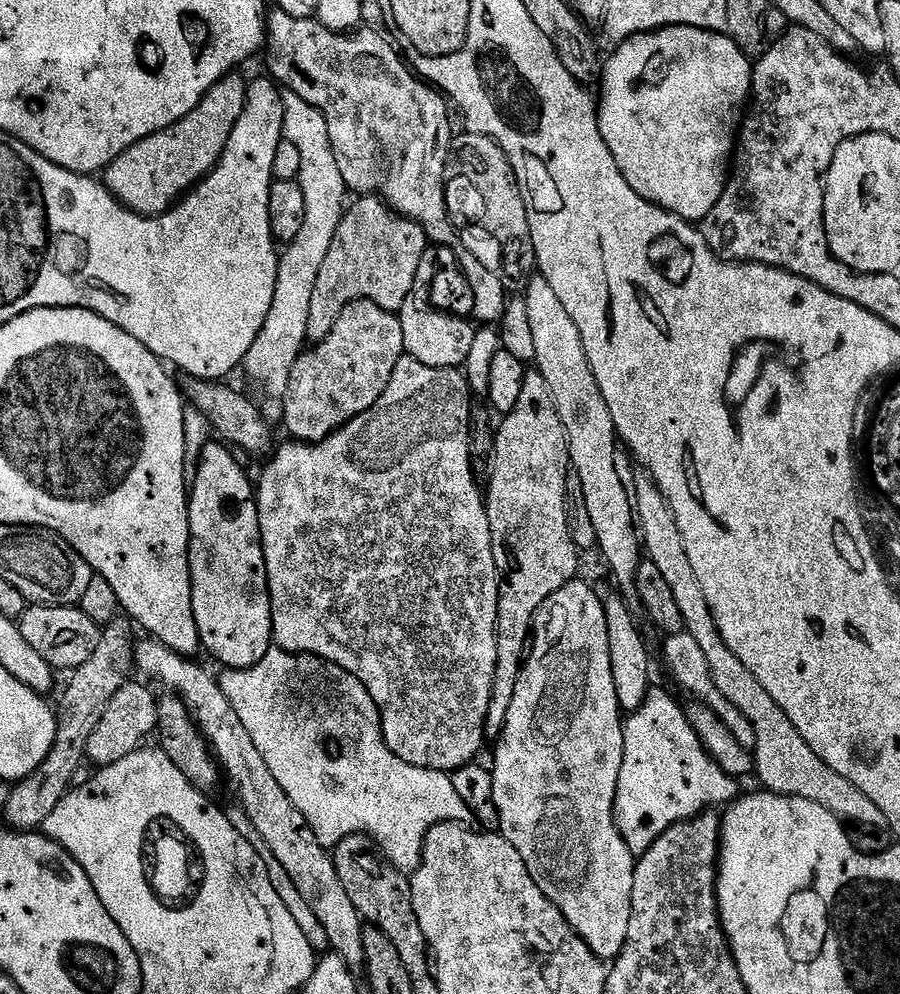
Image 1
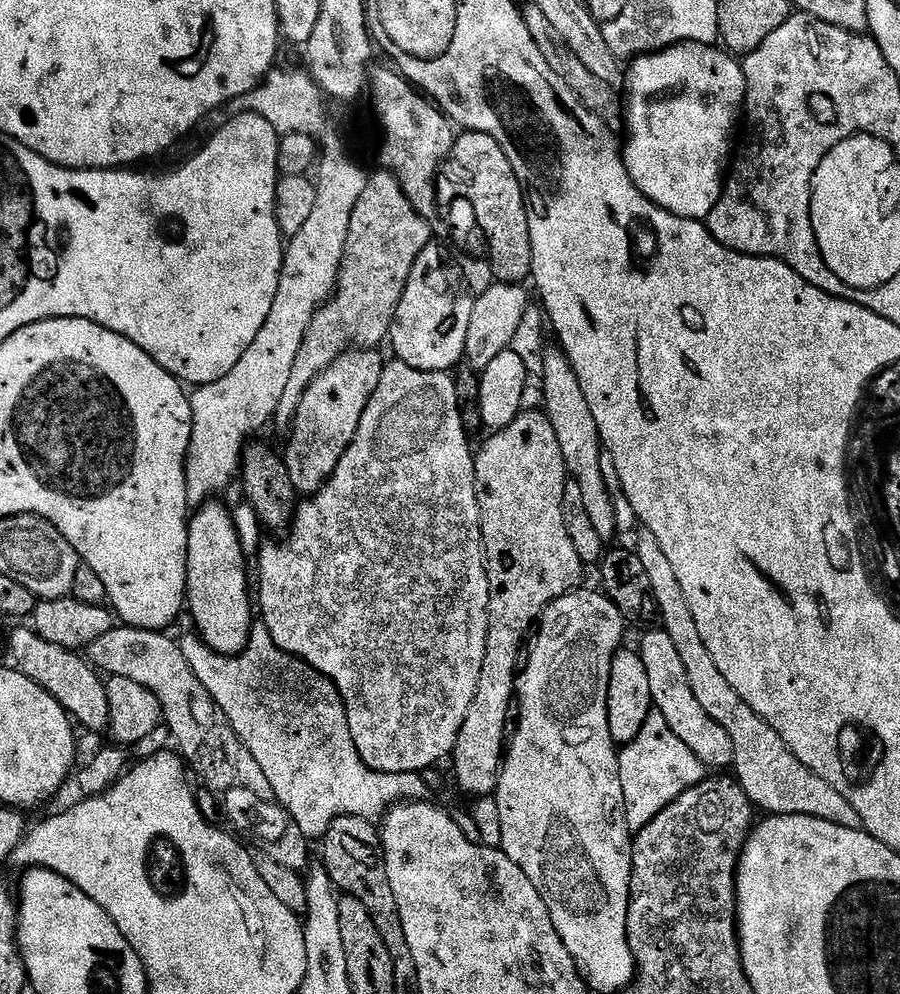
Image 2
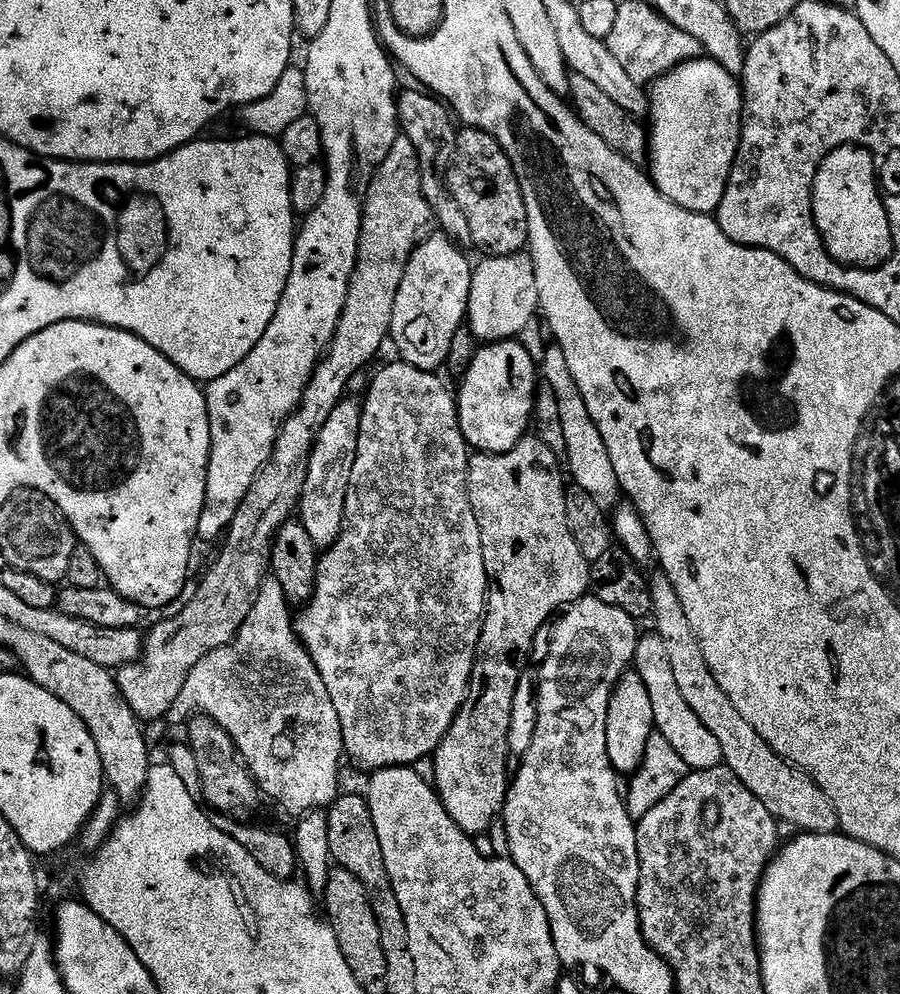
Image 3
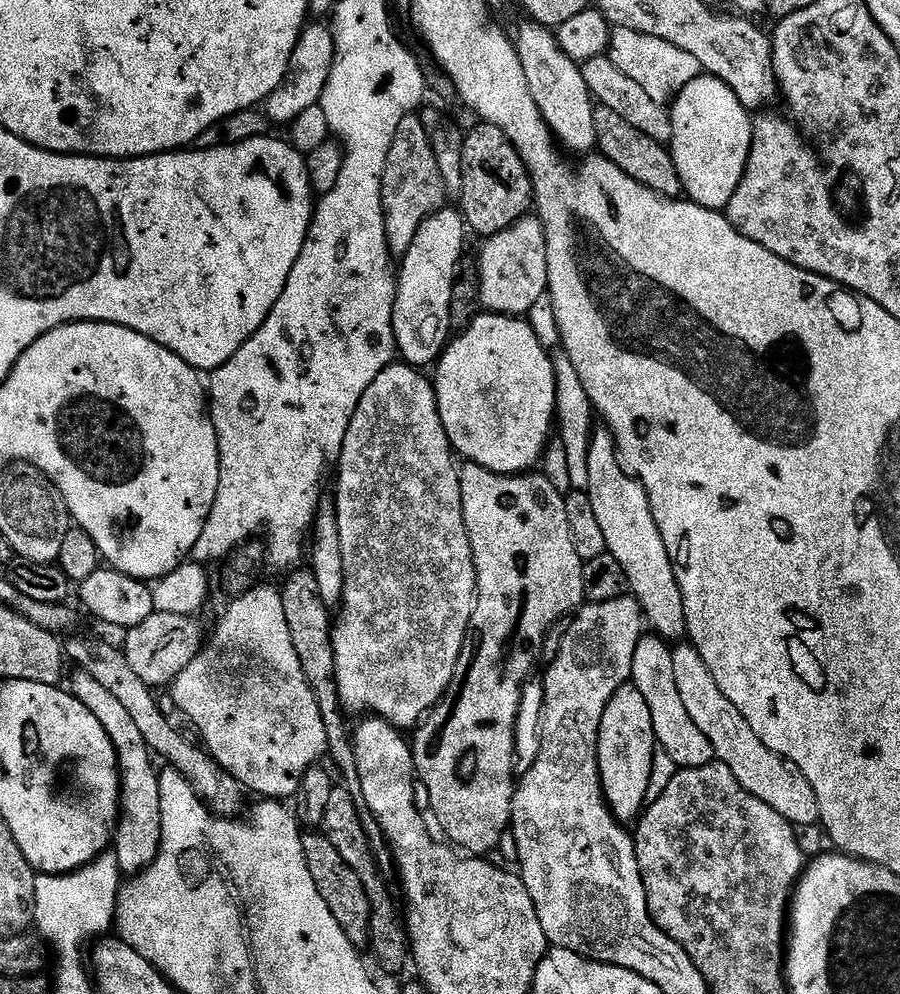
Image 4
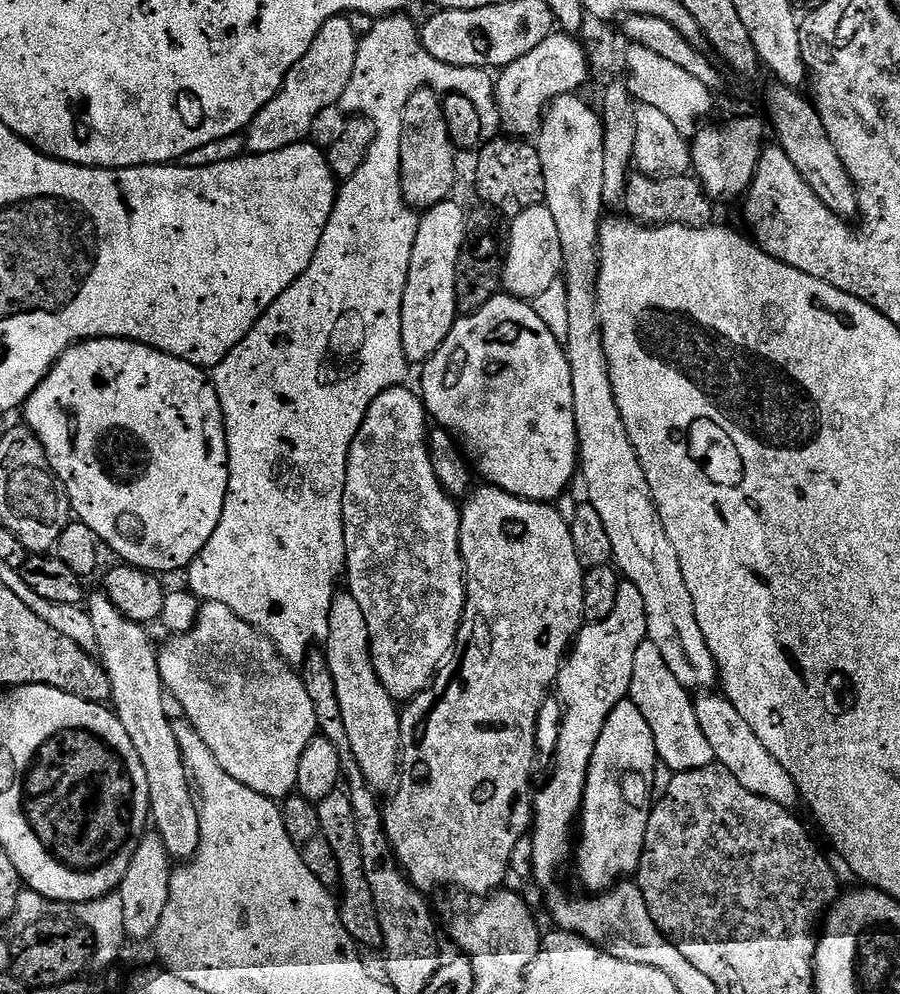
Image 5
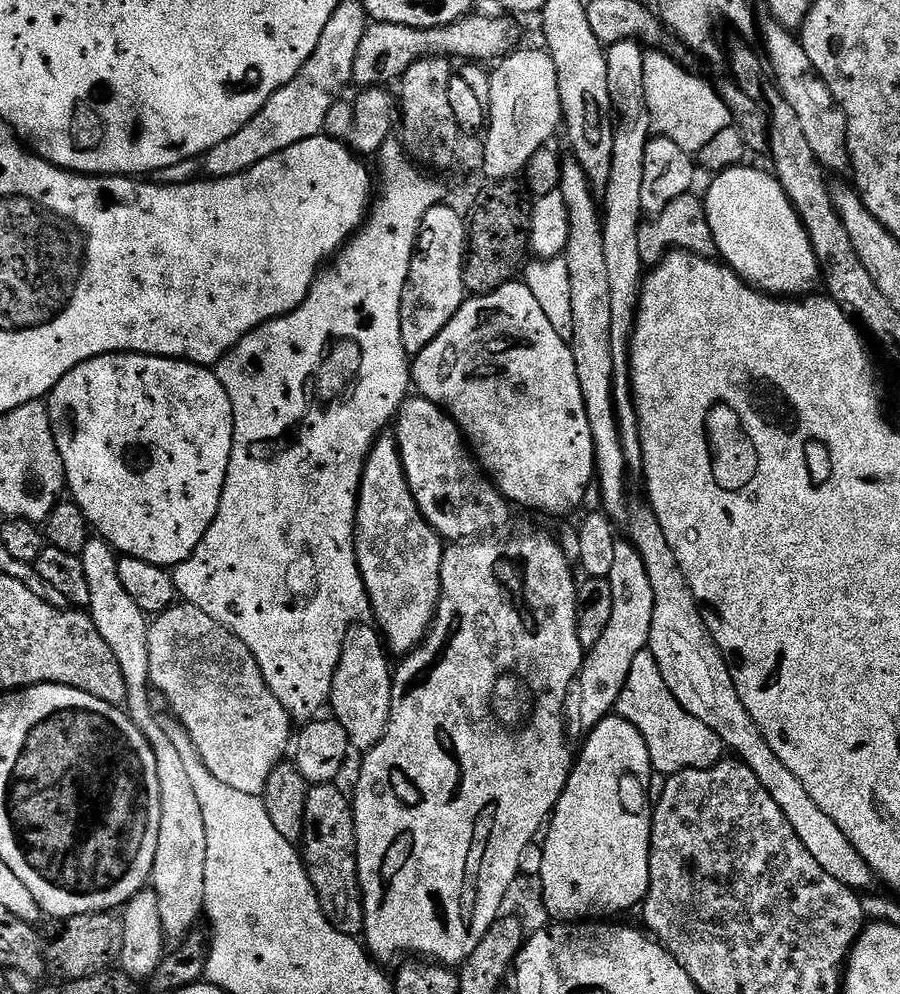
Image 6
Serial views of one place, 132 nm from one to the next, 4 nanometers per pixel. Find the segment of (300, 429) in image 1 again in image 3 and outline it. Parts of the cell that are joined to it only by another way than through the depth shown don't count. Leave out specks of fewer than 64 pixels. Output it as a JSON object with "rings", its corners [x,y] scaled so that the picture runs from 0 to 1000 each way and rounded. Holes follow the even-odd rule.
{"rings":[[[383,400],[376,408],[371,408],[371,412],[367,412],[367,421],[362,421],[353,433],[353,441],[344,457],[344,469],[340,473],[340,489],[336,489],[331,508],[333,527],[340,529],[340,537],[349,541],[352,553],[368,551],[370,545],[378,540],[384,517],[384,497],[389,493],[389,477],[393,473],[393,461],[398,457],[398,437],[403,415],[399,401]]]}

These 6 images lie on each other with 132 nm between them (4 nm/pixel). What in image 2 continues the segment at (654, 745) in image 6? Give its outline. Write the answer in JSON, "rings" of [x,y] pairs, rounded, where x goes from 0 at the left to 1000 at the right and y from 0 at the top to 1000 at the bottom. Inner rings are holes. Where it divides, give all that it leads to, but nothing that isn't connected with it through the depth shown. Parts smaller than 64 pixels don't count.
{"rings":[[[729,630],[726,636],[720,636],[711,644],[709,655],[713,662],[713,670],[718,670],[718,678],[722,681],[722,698],[728,715],[740,722],[744,734],[753,738],[776,759],[776,763],[787,775],[809,775],[813,773],[816,763],[816,746],[811,746],[811,738],[780,714],[776,702],[771,702],[771,694],[767,694],[767,682],[762,682],[762,670],[758,670],[758,661],[749,650],[749,642],[739,636],[737,631]]]}

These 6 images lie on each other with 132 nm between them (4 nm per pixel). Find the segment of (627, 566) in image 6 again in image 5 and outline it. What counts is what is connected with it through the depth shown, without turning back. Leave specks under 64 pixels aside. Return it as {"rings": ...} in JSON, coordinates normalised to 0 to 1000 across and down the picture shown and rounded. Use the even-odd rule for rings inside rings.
{"rings":[[[697,586],[690,587],[687,594],[687,606],[682,606],[682,614],[672,624],[653,626],[646,631],[638,641],[638,647],[622,669],[622,678],[618,681],[617,695],[622,695],[622,708],[627,711],[627,721],[622,724],[622,737],[618,740],[618,766],[613,769],[613,782],[604,789],[604,794],[593,801],[593,824],[589,834],[592,845],[593,861],[591,881],[602,892],[609,893],[618,885],[618,872],[638,857],[638,830],[644,820],[644,812],[649,806],[651,783],[656,763],[660,759],[660,751],[664,746],[664,738],[669,738],[669,730],[673,730],[673,722],[687,706],[698,700],[700,682],[704,674],[704,658],[713,645],[720,643],[720,627],[718,626],[718,606],[713,606],[713,598],[709,590]]]}

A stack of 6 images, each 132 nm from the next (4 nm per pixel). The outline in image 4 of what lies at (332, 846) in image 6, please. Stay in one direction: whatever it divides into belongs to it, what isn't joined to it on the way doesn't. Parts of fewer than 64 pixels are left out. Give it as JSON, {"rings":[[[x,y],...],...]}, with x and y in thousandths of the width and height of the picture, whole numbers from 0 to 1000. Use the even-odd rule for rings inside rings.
{"rings":[[[381,791],[370,792],[367,807],[362,810],[362,823],[358,830],[359,840],[380,859],[384,871],[398,879],[402,891],[407,891],[407,903],[411,903],[411,955],[418,961],[418,966],[431,978],[444,978],[456,970],[456,947],[451,937],[447,918],[440,914],[440,905],[431,894],[428,878],[422,876],[418,869],[417,859],[408,845],[407,836],[403,835],[402,823],[399,821],[398,811],[391,806],[389,799]]]}

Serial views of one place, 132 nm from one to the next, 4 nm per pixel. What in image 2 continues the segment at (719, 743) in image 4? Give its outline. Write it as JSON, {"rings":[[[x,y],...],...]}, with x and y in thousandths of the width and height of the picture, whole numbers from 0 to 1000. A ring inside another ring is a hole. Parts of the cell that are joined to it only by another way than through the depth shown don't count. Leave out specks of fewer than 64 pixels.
{"rings":[[[718,533],[704,546],[709,561],[713,561],[713,569],[718,581],[722,581],[724,597],[729,603],[729,615],[732,627],[739,636],[749,642],[749,650],[758,661],[758,670],[762,670],[762,682],[767,682],[767,694],[771,694],[771,702],[776,708],[807,738],[811,738],[811,746],[816,746],[816,763],[813,773],[816,784],[829,795],[833,807],[841,814],[850,813],[850,818],[860,821],[873,819],[891,819],[913,823],[918,827],[927,827],[931,831],[956,833],[953,815],[922,787],[909,783],[869,746],[858,729],[850,726],[824,702],[820,702],[820,694],[807,686],[807,682],[798,670],[793,670],[793,662],[789,662],[789,654],[784,654],[784,646],[780,646],[780,638],[776,638],[776,630],[771,630],[771,622],[767,618],[767,610],[762,606],[762,598],[758,598],[758,590],[753,590],[753,580],[749,577],[749,569],[740,562],[736,549],[731,549],[731,541]]]}

